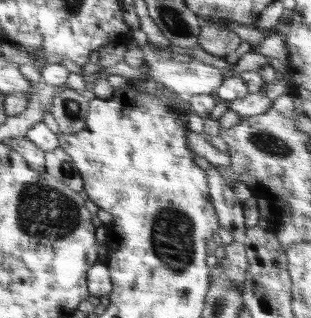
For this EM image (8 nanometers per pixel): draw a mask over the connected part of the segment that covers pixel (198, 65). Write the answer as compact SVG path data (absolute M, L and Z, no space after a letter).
M150 43L142 48L144 60L149 65L149 78L156 79L160 86L190 100L196 94L215 94L224 80L223 71L196 59L190 62L175 62L156 54Z

